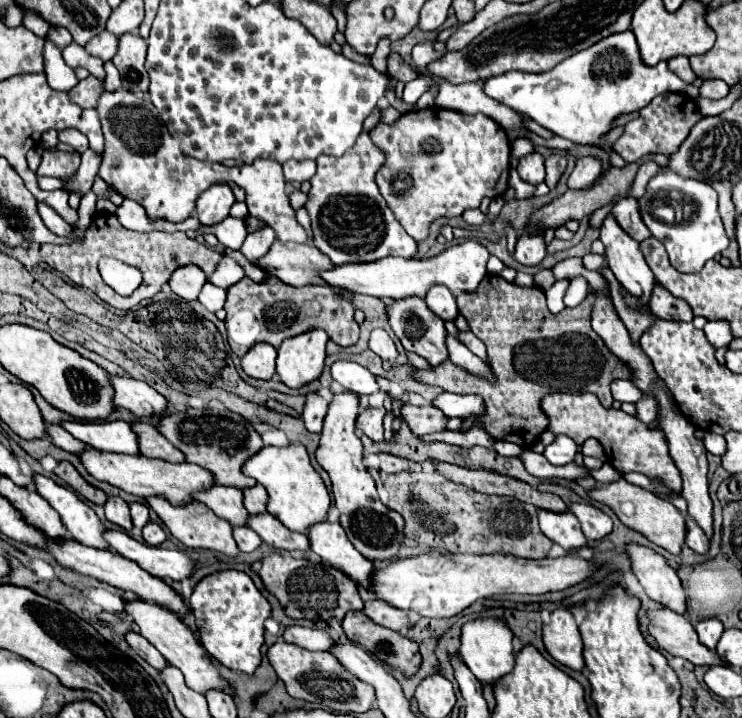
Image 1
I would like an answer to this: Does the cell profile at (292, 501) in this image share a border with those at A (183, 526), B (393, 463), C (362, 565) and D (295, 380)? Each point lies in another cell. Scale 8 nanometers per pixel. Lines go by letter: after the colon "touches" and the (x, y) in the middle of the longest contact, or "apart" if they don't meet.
A: apart
B: apart
C: touches (315, 525)
D: apart

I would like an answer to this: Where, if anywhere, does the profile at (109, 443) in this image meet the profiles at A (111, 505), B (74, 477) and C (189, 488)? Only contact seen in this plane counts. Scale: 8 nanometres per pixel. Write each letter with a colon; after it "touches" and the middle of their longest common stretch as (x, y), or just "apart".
A: apart
B: apart
C: touches (115, 453)

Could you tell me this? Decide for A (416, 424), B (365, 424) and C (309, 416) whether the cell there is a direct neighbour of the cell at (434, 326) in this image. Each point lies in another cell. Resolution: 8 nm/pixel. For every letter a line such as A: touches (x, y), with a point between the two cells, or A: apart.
A: apart
B: apart
C: apart

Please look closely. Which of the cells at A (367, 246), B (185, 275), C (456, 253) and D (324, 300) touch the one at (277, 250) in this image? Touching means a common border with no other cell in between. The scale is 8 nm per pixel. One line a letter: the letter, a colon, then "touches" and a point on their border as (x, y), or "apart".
A: touches (323, 253)
B: apart
C: touches (323, 277)
D: touches (294, 286)

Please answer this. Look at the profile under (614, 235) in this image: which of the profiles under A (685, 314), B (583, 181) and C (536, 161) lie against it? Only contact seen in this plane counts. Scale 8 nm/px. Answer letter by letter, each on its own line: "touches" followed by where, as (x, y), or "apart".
A: touches (651, 293)
B: apart
C: apart

